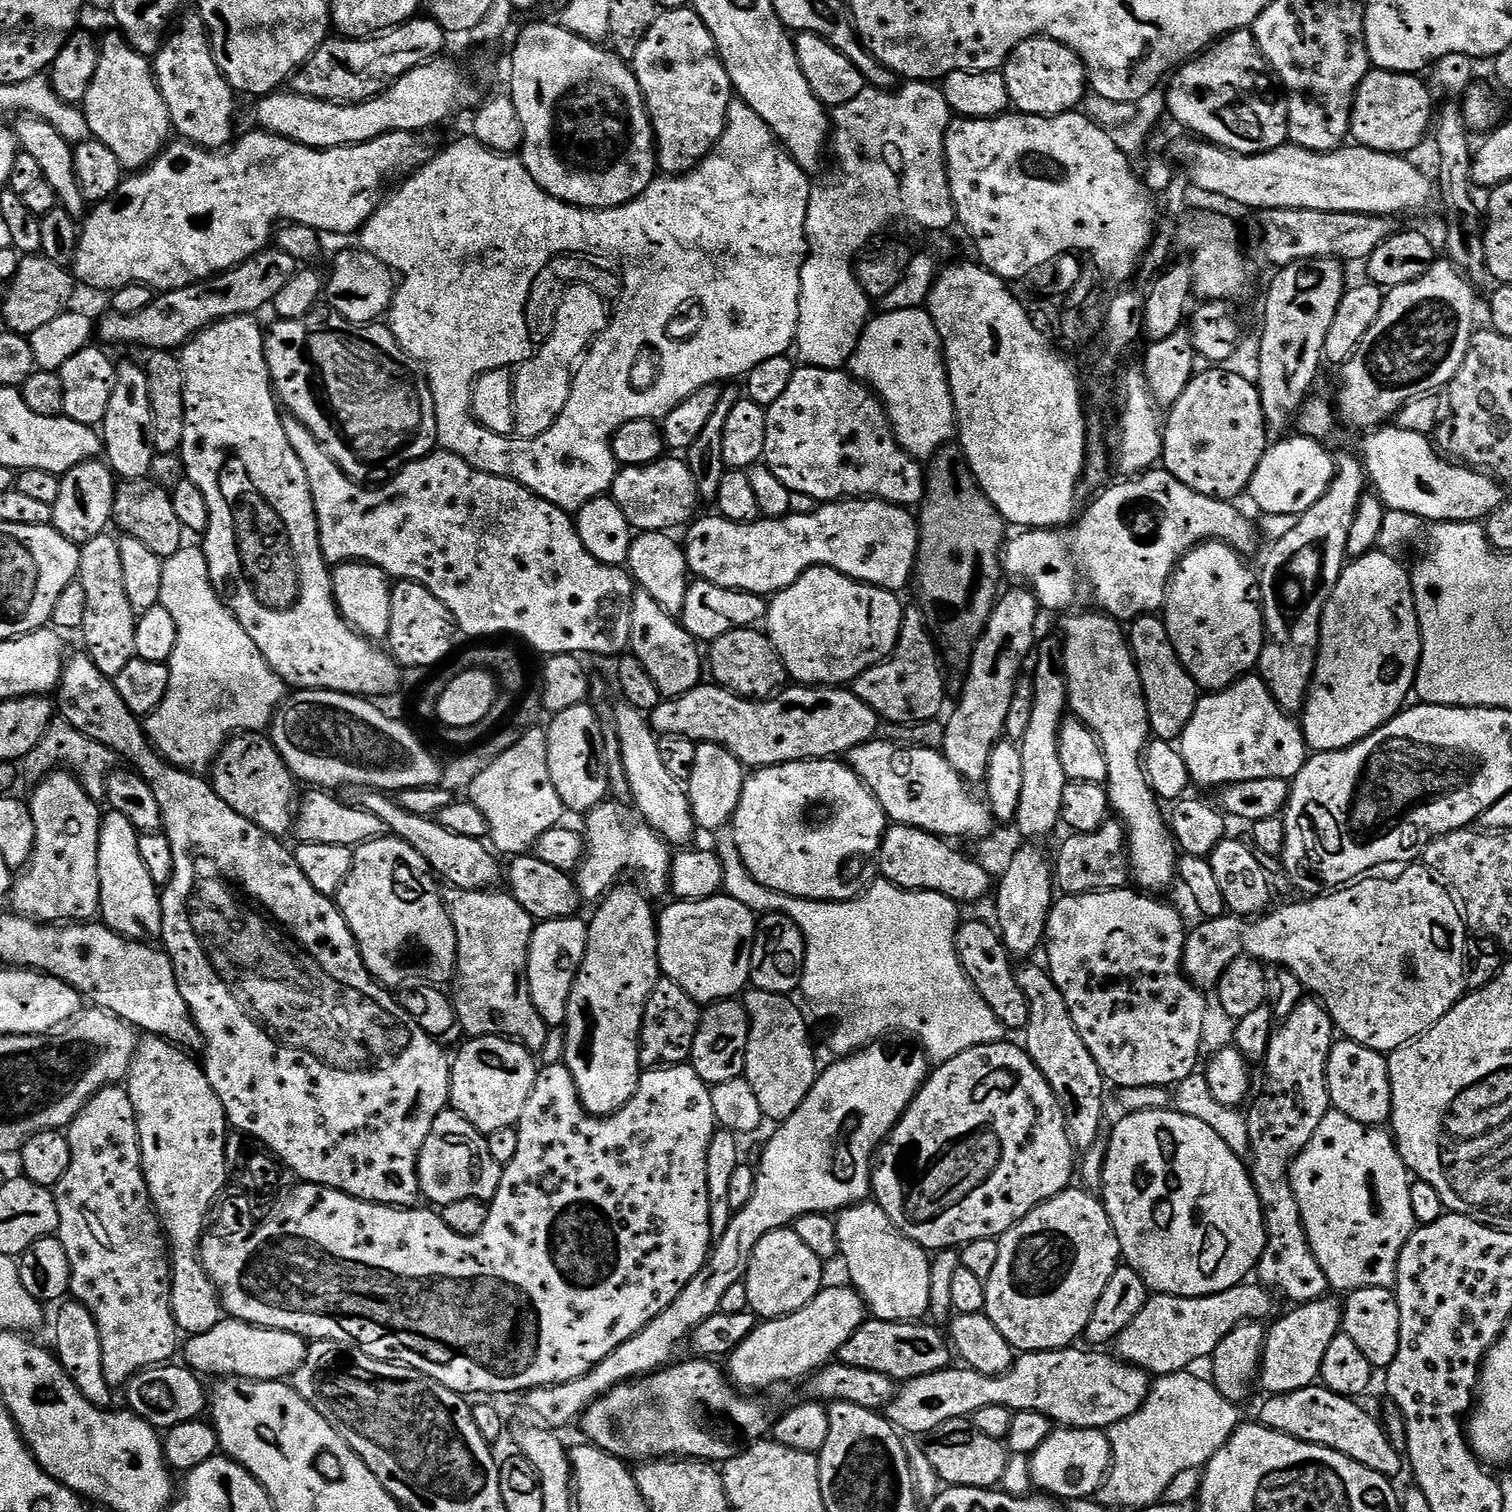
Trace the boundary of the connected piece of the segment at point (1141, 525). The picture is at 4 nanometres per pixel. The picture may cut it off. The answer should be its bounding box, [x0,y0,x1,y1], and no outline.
[1002,470,1259,622]

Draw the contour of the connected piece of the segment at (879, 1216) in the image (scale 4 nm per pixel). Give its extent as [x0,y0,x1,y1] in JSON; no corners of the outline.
[835,1202,930,1322]

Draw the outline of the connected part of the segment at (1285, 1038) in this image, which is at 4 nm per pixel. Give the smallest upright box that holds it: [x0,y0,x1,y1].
[1246,998,1338,1305]

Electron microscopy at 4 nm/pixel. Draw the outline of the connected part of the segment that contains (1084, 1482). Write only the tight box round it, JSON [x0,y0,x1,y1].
[1030,1427,1112,1502]

